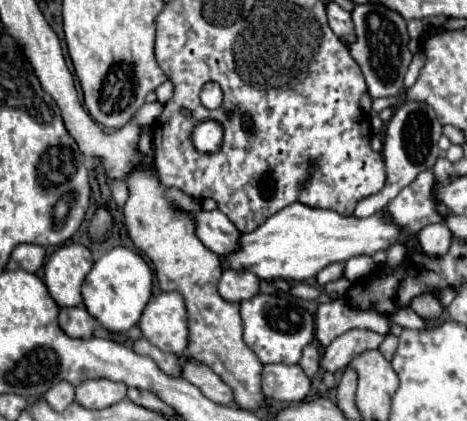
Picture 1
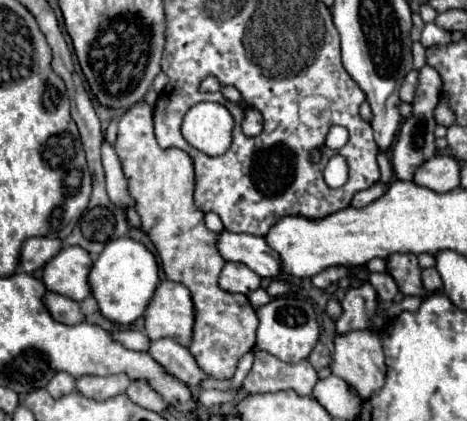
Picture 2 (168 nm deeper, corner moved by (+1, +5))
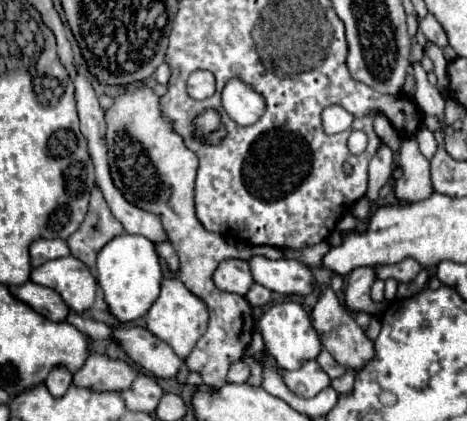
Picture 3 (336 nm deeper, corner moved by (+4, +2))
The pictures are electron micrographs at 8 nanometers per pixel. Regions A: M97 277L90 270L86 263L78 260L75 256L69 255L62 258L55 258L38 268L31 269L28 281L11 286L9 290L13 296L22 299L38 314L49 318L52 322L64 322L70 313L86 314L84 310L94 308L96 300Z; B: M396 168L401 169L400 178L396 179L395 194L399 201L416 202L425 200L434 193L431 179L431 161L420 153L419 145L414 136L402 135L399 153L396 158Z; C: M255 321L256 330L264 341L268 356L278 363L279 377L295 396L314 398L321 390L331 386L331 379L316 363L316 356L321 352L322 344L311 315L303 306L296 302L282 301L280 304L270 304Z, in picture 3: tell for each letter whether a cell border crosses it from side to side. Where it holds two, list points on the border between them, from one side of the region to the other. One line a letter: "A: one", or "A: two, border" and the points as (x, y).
A: two, border (29, 279), (53, 289), (62, 298), (71, 312)
B: one
C: two, border (314, 359), (303, 362), (295, 369), (279, 369)

